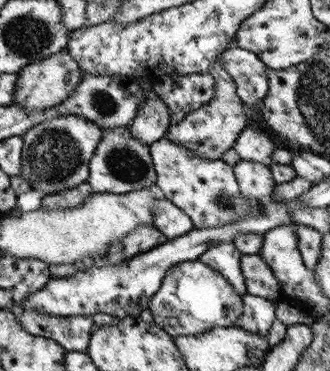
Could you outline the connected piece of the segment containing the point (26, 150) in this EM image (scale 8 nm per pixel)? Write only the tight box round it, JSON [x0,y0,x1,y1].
[20,115,102,195]

